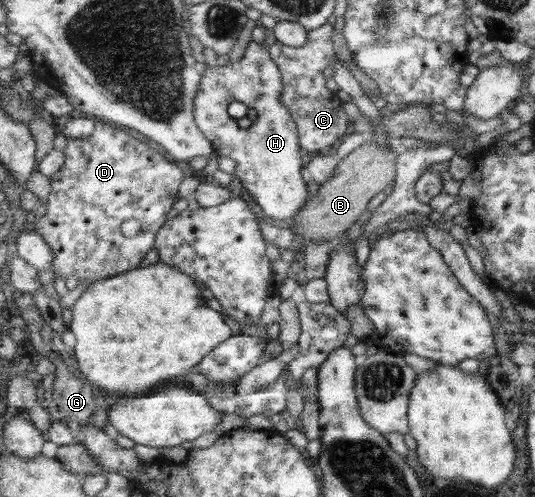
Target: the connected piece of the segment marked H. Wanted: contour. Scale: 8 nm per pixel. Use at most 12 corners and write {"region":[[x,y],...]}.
{"region":[[269,43],[206,65],[196,122],[268,217],[311,197]]}

